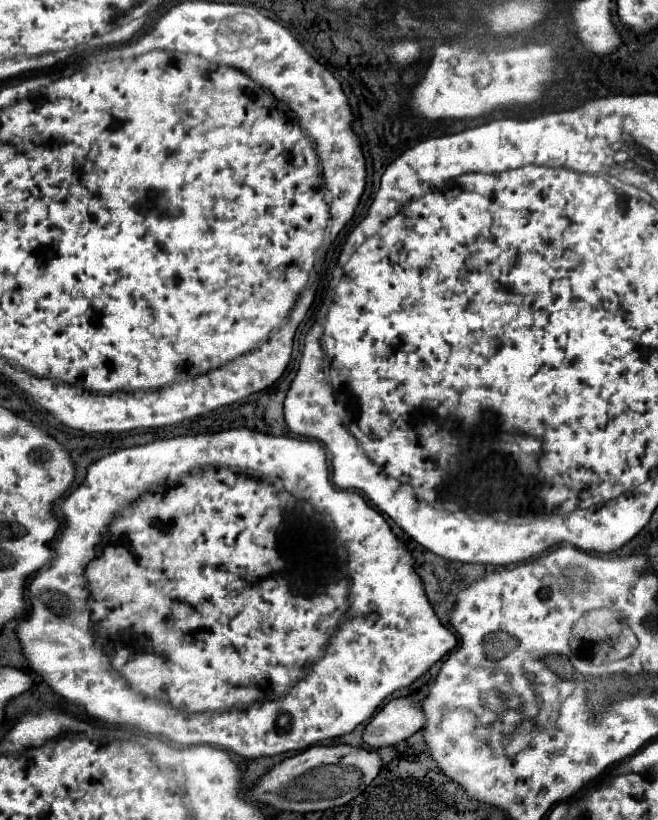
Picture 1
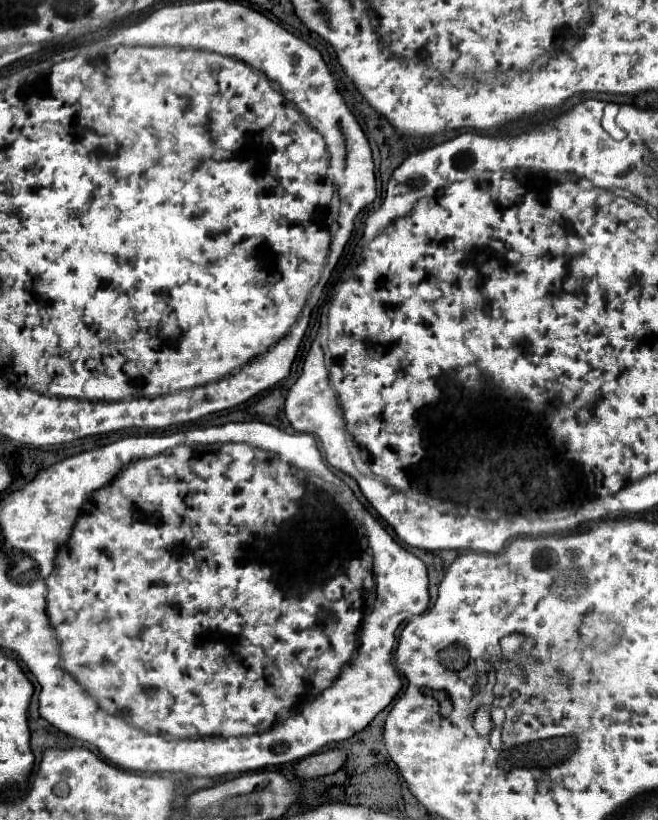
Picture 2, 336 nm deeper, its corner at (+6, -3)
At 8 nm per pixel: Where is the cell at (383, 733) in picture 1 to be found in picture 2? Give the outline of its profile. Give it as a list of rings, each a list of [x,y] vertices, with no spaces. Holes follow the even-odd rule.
[[[328,749],[316,755],[310,755],[302,759],[296,765],[296,775],[300,777],[320,777],[320,775],[330,775],[338,771],[348,759],[348,753],[342,749]]]

